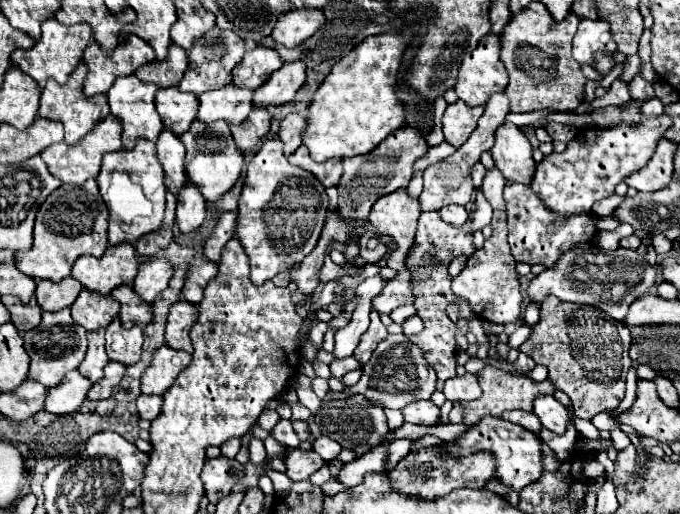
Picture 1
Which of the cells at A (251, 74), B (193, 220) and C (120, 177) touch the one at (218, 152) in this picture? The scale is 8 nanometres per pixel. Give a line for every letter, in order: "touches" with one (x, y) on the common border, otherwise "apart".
A: apart
B: touches (198, 190)
C: apart

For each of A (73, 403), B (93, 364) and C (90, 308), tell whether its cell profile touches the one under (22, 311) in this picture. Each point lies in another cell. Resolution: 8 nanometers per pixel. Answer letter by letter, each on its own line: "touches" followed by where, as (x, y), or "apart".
A: apart
B: apart
C: apart

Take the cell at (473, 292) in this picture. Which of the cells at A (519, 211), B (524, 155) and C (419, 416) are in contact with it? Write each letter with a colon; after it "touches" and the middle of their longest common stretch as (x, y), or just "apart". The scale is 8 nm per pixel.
A: touches (507, 224)
B: touches (501, 172)
C: apart

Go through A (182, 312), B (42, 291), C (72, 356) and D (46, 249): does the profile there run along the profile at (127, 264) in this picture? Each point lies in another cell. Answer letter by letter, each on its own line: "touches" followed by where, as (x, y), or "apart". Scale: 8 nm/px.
A: apart
B: touches (77, 280)
C: apart
D: touches (88, 255)

